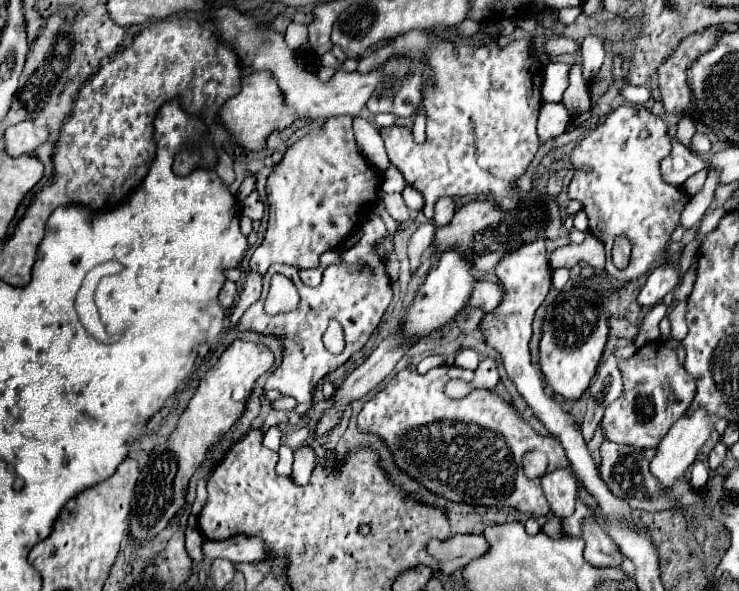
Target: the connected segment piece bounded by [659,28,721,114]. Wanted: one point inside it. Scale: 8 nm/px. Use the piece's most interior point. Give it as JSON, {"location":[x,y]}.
{"location":[672,79]}

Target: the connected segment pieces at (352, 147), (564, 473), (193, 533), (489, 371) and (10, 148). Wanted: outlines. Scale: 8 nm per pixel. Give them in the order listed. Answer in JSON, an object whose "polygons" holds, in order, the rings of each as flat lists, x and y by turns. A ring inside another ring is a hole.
{"polygons":[[[351,116,329,118,323,126,311,130,301,140,291,144,283,160,269,174,267,178,267,200,271,206,269,222,263,242,255,248,249,262,255,272,265,274,267,268,275,263,297,266,300,269,317,266,319,254,337,248,373,212,377,204,375,200,381,186,381,176,357,150,351,120,353,120]],[[555,470,551,474,541,476,541,486,551,506,551,512,555,516,565,518,575,512,575,500,577,500,579,486,571,470]],[[187,528,187,530,185,530,185,538,187,538,187,552,189,552,189,556,191,556,195,562,201,562,201,560,203,560,201,546,203,546,203,542,205,542,203,534,201,534,199,530]],[[485,358,479,362,475,370,475,378,471,380,473,388,485,388,493,390,495,384,499,382,499,372,497,372,497,362,493,358]],[[19,122,5,132,5,150,9,156,21,156,21,154,33,154,39,144,43,144,49,138,49,128,39,128,33,122]]]}

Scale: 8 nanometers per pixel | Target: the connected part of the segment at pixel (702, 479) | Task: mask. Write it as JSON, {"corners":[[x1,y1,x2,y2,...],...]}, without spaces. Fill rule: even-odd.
{"corners":[[697,460,691,468,691,484,701,490,707,484,707,480,709,480,709,466,707,466,707,462]]}

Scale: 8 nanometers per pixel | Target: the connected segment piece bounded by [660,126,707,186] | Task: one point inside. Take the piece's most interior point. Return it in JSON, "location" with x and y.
{"location":[681,163]}

